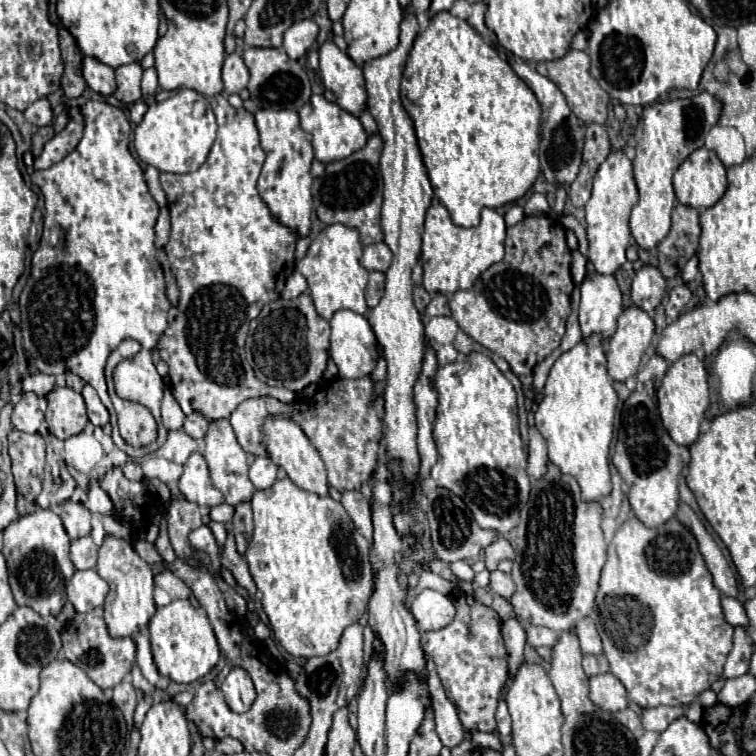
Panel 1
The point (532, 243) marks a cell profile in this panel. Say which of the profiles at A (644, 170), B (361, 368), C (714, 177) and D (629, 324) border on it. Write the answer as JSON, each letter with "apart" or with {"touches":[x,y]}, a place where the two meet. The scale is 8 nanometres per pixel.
{"A":"apart","B":"apart","C":"apart","D":"apart"}

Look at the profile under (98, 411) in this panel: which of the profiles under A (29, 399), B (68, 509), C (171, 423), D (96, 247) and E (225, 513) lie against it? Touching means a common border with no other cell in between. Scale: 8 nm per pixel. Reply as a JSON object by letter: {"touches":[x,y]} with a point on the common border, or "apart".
{"A":"apart","B":"apart","C":"apart","D":{"touches":[100,399]},"E":"apart"}

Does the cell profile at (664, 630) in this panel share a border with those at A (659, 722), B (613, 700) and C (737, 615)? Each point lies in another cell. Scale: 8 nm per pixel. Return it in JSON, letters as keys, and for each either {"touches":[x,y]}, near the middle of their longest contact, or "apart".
{"A":{"touches":[669,705]},"B":{"touches":[617,678]},"C":{"touches":[723,613]}}

